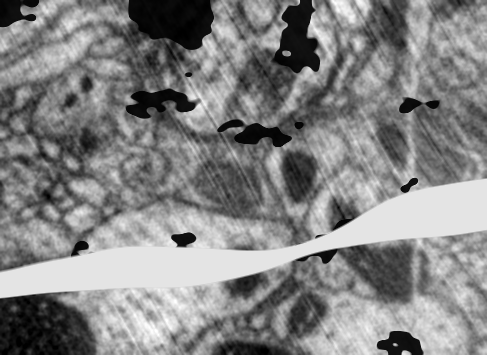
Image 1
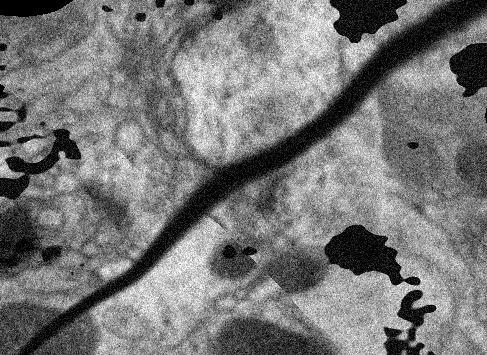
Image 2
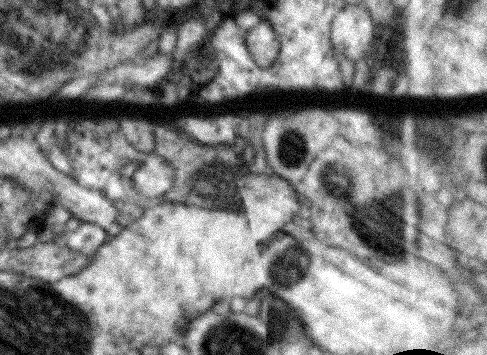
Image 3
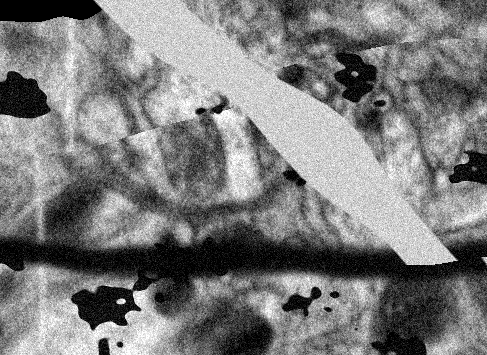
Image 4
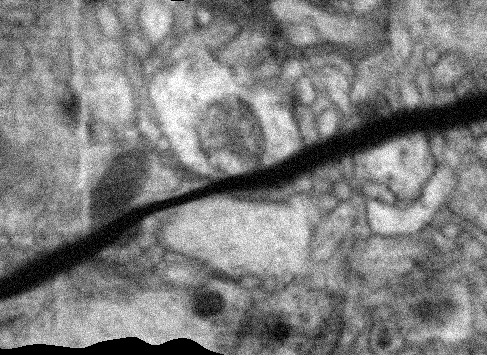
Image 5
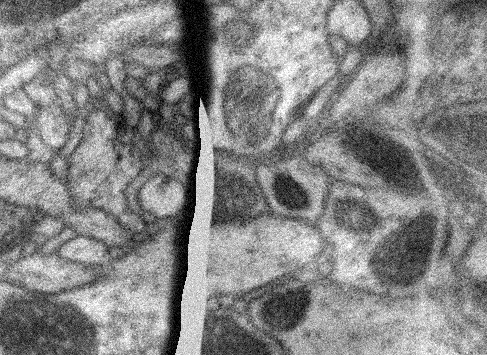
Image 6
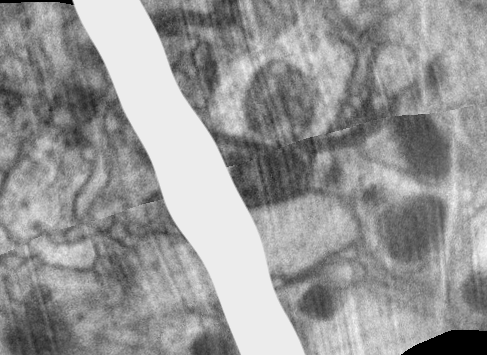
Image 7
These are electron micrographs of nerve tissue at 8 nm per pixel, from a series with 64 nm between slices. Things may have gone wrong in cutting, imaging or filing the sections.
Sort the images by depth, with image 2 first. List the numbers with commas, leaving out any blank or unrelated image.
2, 1, 3, 6, 4, 7, 5

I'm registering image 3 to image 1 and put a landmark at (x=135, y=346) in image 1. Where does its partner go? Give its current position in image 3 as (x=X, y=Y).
(x=134, y=334)

